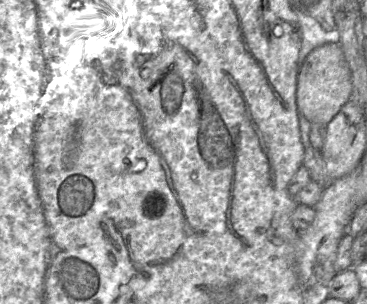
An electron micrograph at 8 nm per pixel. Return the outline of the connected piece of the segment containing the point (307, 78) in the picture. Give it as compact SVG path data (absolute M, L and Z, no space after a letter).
M326 43L313 48L299 64L296 104L300 115L310 123L326 125L340 108L350 100L351 72L339 43Z

